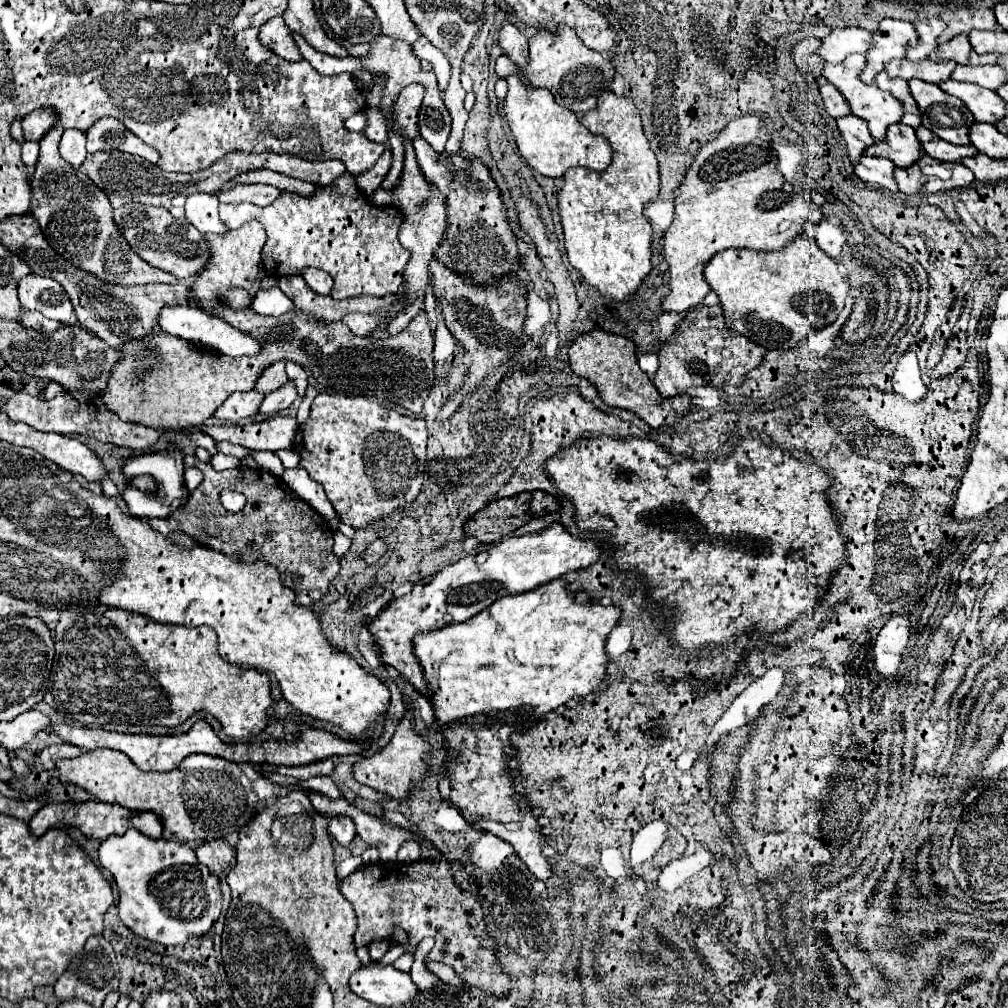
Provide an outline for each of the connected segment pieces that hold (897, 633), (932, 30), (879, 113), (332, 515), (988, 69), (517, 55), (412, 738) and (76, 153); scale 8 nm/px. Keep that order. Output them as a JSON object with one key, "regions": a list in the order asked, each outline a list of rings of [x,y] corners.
{"regions":[[[[896,616],[892,618],[878,634],[874,656],[876,656],[876,668],[880,674],[888,676],[894,674],[902,660],[902,652],[910,640],[910,624],[908,618]]],[[[928,18],[928,20],[918,20],[914,22],[916,34],[918,34],[918,46],[906,50],[908,60],[924,60],[932,50],[938,48],[936,38],[944,30],[944,22],[940,18]]],[[[852,54],[842,64],[826,64],[824,70],[822,70],[822,76],[828,82],[832,82],[838,88],[838,92],[846,98],[846,102],[850,106],[850,112],[868,122],[868,130],[870,130],[872,138],[874,140],[884,140],[884,128],[888,128],[890,124],[900,122],[902,108],[900,108],[900,102],[894,96],[888,96],[888,92],[882,92],[876,86],[862,84],[860,78],[858,78],[862,68],[864,68],[864,56],[862,54]]],[[[286,468],[282,474],[282,480],[304,500],[308,502],[316,512],[320,512],[320,516],[324,516],[324,520],[328,520],[328,526],[332,530],[338,528],[338,518],[336,518],[336,510],[332,508],[330,500],[326,498],[324,488],[314,482],[308,472],[304,468]]],[[[958,64],[952,74],[952,80],[960,80],[960,82],[972,82],[978,84],[982,88],[988,90],[996,90],[1000,84],[1004,84],[1004,70],[996,68],[996,66],[962,66]]],[[[506,24],[502,28],[502,32],[500,32],[500,46],[502,46],[504,54],[508,54],[516,64],[526,64],[528,40],[514,24]]],[[[408,710],[404,720],[396,726],[396,732],[386,748],[382,748],[378,754],[374,754],[370,758],[360,758],[354,762],[354,766],[352,766],[354,780],[364,786],[370,786],[382,794],[388,794],[392,798],[406,796],[408,790],[412,790],[420,782],[420,778],[426,774],[426,760],[428,760],[428,752],[430,752],[430,744],[414,734],[412,724],[414,724],[412,710]]],[[[64,130],[60,140],[60,154],[70,166],[80,168],[86,158],[86,136],[76,130]]]]}

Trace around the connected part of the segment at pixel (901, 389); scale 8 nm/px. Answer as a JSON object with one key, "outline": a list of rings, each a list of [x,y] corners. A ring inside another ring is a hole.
{"outline":[[[908,350],[900,356],[896,370],[892,374],[892,386],[894,386],[894,392],[902,394],[910,402],[924,398],[924,394],[928,392],[928,388],[924,386],[920,378],[920,368],[918,368],[918,360],[914,352]]]}

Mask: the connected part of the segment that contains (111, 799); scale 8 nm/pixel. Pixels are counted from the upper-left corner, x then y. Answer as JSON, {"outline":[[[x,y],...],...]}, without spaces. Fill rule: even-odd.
{"outline":[[[96,748],[90,750],[78,758],[72,760],[58,760],[56,762],[60,780],[72,782],[88,790],[96,800],[106,802],[106,804],[120,804],[130,810],[154,810],[160,814],[162,824],[168,832],[172,832],[176,838],[182,842],[188,840],[212,840],[226,836],[228,832],[238,832],[260,808],[268,806],[272,800],[278,796],[286,796],[288,792],[294,790],[294,786],[276,786],[270,780],[266,780],[258,770],[254,770],[252,764],[236,764],[228,762],[218,756],[208,756],[208,754],[190,754],[180,762],[178,768],[170,772],[142,772],[140,768],[134,766],[134,762],[118,752],[118,750],[108,750],[108,748]]]}

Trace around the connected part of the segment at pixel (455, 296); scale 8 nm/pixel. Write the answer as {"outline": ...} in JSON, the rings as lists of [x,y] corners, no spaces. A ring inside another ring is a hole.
{"outline":[[[438,260],[430,262],[428,272],[430,272],[434,298],[442,302],[442,316],[444,316],[446,328],[458,340],[458,344],[470,354],[470,366],[468,366],[466,380],[460,386],[460,390],[454,394],[454,398],[450,398],[446,402],[446,406],[442,406],[442,410],[440,410],[440,418],[442,418],[442,414],[444,416],[452,414],[456,410],[458,402],[462,400],[462,396],[472,392],[476,388],[476,384],[490,370],[498,368],[508,358],[516,356],[528,340],[526,340],[526,336],[524,336],[524,340],[514,340],[514,330],[488,330],[488,292],[484,292],[484,288],[472,288],[472,284],[468,284],[468,280],[462,280],[462,276],[452,274]],[[478,370],[484,370],[484,372],[478,372]]]}

